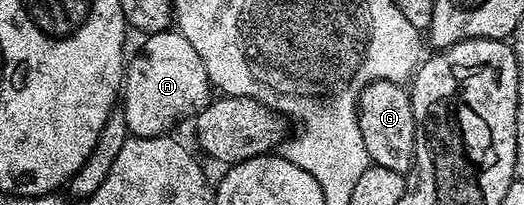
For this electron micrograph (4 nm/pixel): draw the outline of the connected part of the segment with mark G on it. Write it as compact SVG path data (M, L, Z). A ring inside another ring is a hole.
M370 82L359 94L359 123L365 148L372 163L404 176L415 162L415 121L406 85L398 82Z

